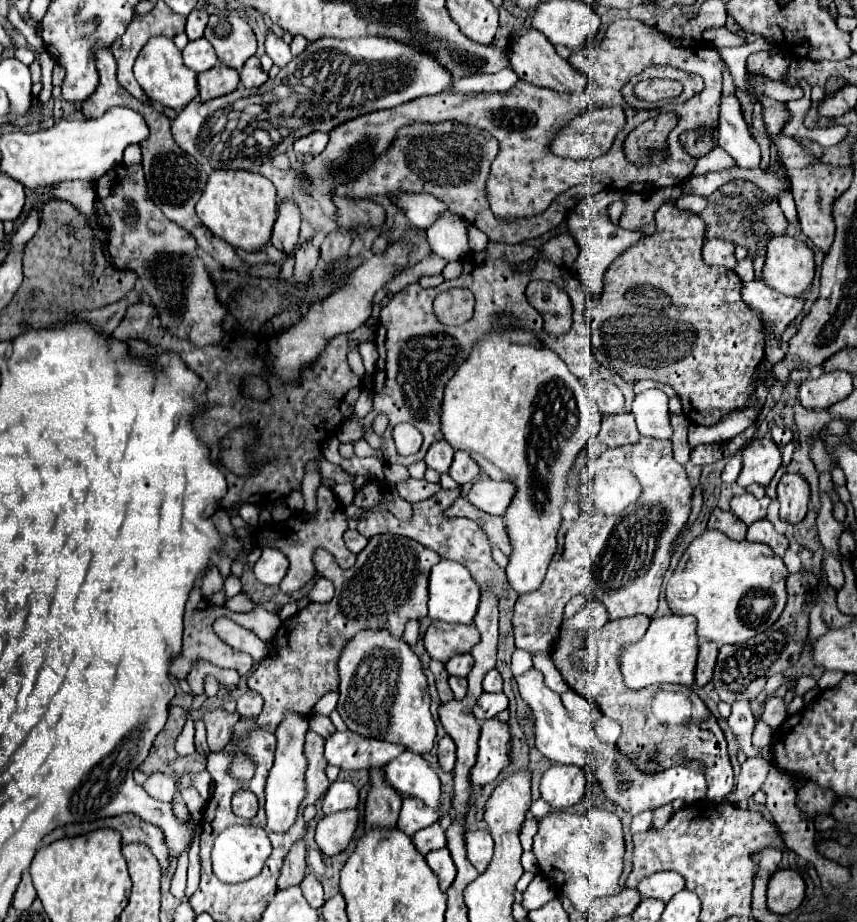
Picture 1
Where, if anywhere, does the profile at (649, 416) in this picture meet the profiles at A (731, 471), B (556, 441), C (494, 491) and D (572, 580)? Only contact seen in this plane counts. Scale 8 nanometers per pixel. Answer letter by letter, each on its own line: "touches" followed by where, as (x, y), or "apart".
A: apart
B: apart
C: apart
D: touches (655, 438)

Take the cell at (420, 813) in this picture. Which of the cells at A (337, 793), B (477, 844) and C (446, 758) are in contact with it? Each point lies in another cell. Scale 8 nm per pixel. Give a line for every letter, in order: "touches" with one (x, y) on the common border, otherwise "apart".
A: apart
B: apart
C: apart

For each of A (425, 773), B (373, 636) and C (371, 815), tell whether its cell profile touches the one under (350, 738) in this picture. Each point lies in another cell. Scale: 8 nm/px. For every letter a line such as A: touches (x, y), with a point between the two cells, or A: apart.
A: touches (395, 757)
B: touches (378, 738)
C: touches (375, 767)

